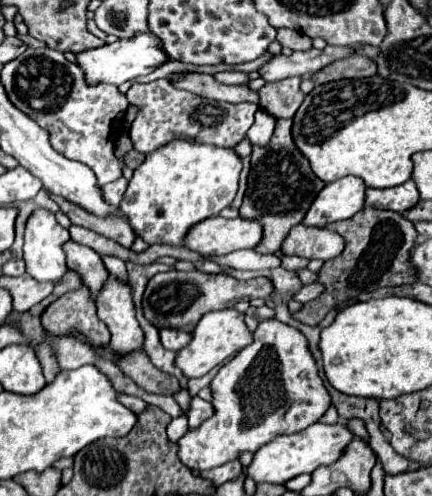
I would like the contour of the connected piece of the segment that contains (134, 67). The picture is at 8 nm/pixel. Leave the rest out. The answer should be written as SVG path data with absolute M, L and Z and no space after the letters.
M143 33L139 37L133 37L131 41L115 41L97 49L87 49L83 53L77 53L77 65L85 75L85 81L89 85L99 85L99 83L111 83L111 85L121 85L125 81L133 81L135 77L149 75L153 69L161 67L169 57L163 53L159 41L151 37L151 33Z

